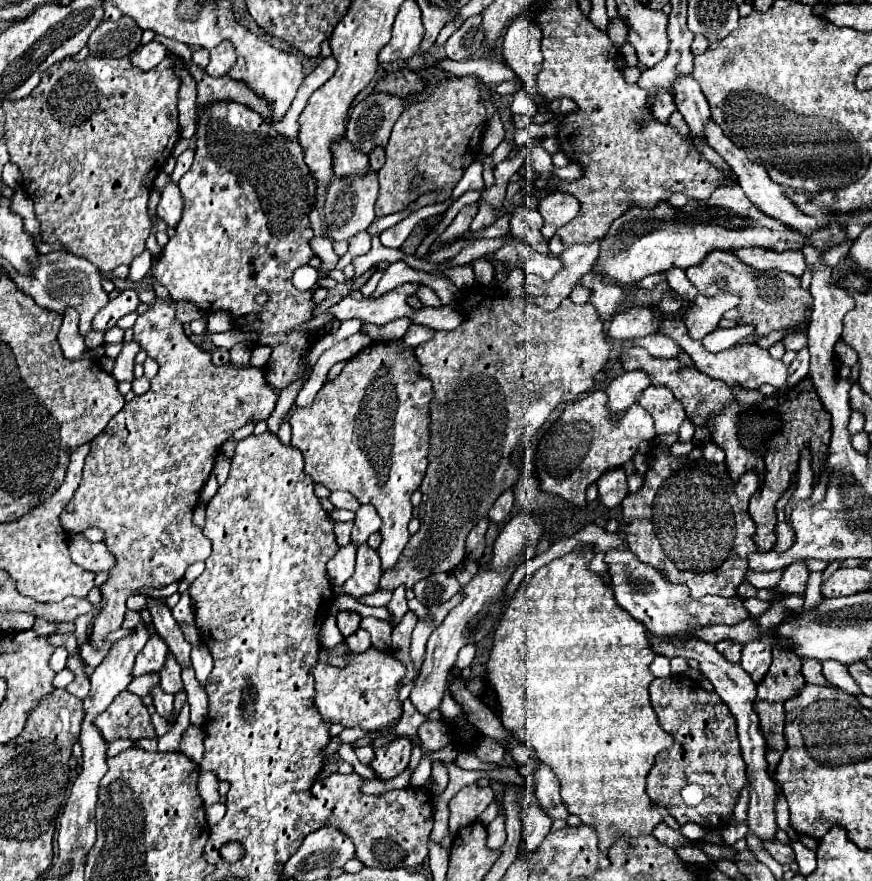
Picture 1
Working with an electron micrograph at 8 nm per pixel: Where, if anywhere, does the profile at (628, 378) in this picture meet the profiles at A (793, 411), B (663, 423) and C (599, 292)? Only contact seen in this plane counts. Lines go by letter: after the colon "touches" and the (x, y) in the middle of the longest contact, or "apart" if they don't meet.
A: touches (645, 372)
B: touches (643, 391)
C: apart

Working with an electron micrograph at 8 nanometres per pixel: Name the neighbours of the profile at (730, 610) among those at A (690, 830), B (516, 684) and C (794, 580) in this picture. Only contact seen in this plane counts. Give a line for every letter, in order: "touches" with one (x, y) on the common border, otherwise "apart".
A: apart
B: touches (626, 610)
C: apart

